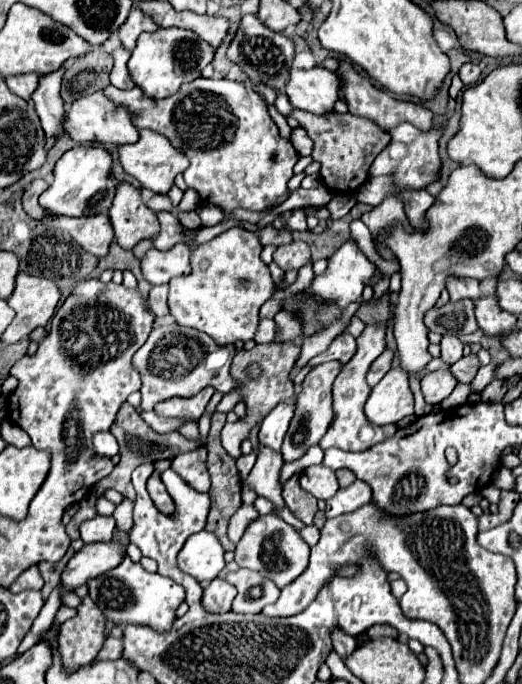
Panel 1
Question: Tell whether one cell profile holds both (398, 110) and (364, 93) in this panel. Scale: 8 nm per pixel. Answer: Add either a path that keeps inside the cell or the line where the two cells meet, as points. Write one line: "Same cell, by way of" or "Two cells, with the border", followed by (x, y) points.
Same cell, by way of (380, 95)

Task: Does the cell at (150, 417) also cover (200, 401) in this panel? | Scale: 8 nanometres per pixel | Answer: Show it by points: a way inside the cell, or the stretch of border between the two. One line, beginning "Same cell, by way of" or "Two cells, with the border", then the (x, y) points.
Two cells, with the border (154, 410), (158, 415), (161, 415), (162, 417), (185, 420), (185, 422)

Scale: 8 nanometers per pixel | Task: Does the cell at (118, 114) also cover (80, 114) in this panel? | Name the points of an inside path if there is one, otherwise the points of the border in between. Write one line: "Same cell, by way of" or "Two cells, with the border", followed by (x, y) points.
Same cell, by way of (102, 128)

